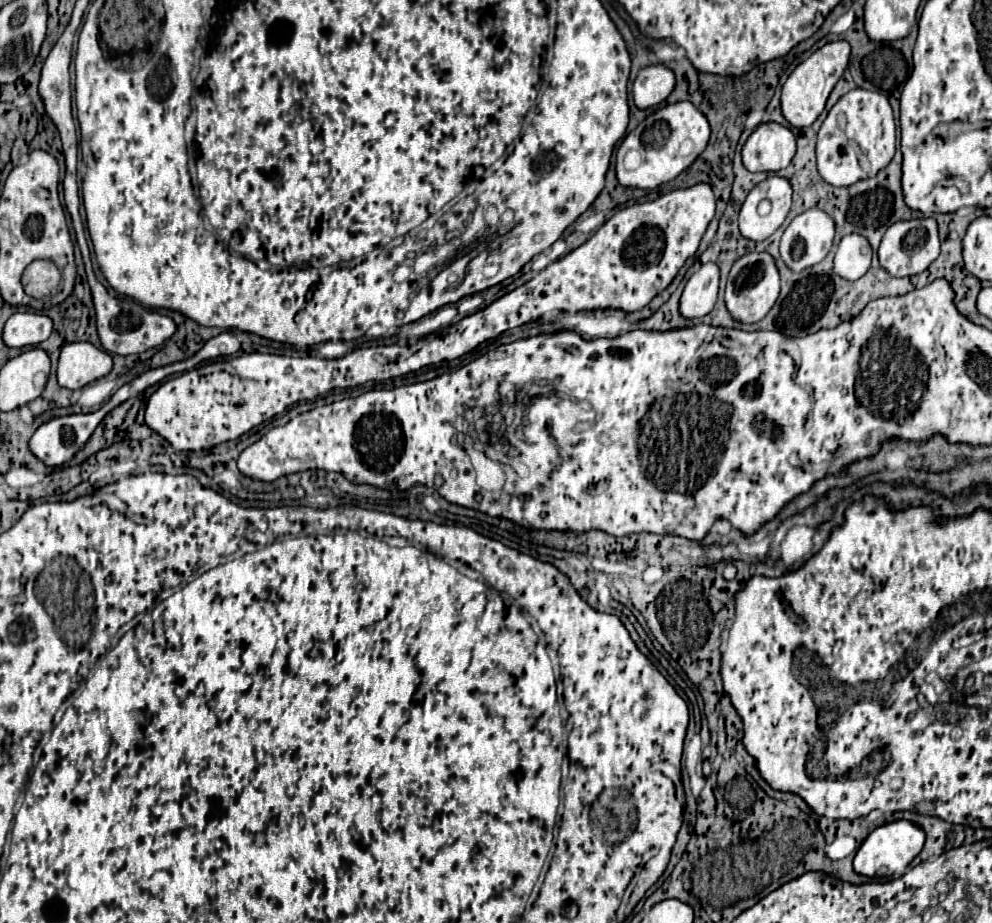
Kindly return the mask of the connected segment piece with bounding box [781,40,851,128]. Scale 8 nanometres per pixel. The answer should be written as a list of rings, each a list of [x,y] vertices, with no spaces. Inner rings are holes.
[[[845,40],[831,42],[831,44],[825,44],[823,48],[819,48],[817,52],[813,52],[805,62],[801,62],[793,70],[793,74],[783,84],[783,92],[781,92],[781,110],[783,110],[785,120],[791,126],[807,128],[819,118],[819,114],[825,110],[825,102],[827,102],[833,86],[837,84],[837,80],[841,78],[841,74],[845,72],[847,64],[849,64],[849,52],[851,52],[849,42],[845,42]]]

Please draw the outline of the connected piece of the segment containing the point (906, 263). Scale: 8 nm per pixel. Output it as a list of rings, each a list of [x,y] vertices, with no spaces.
[[[915,218],[909,222],[895,222],[885,232],[881,246],[879,246],[879,264],[895,278],[905,278],[919,274],[929,268],[933,260],[939,256],[939,236],[937,236],[937,222],[933,218]]]

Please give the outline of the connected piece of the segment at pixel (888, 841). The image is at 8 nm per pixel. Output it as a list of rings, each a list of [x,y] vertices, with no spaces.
[[[897,820],[891,824],[879,826],[859,846],[855,860],[853,860],[853,870],[867,878],[901,876],[905,872],[905,868],[911,864],[911,860],[921,852],[923,844],[925,844],[925,832],[907,820]]]

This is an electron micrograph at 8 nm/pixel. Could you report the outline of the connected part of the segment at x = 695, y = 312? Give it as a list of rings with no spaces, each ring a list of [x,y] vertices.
[[[707,262],[685,284],[679,302],[679,314],[689,320],[707,316],[717,302],[717,290],[719,290],[719,268],[717,264]]]

